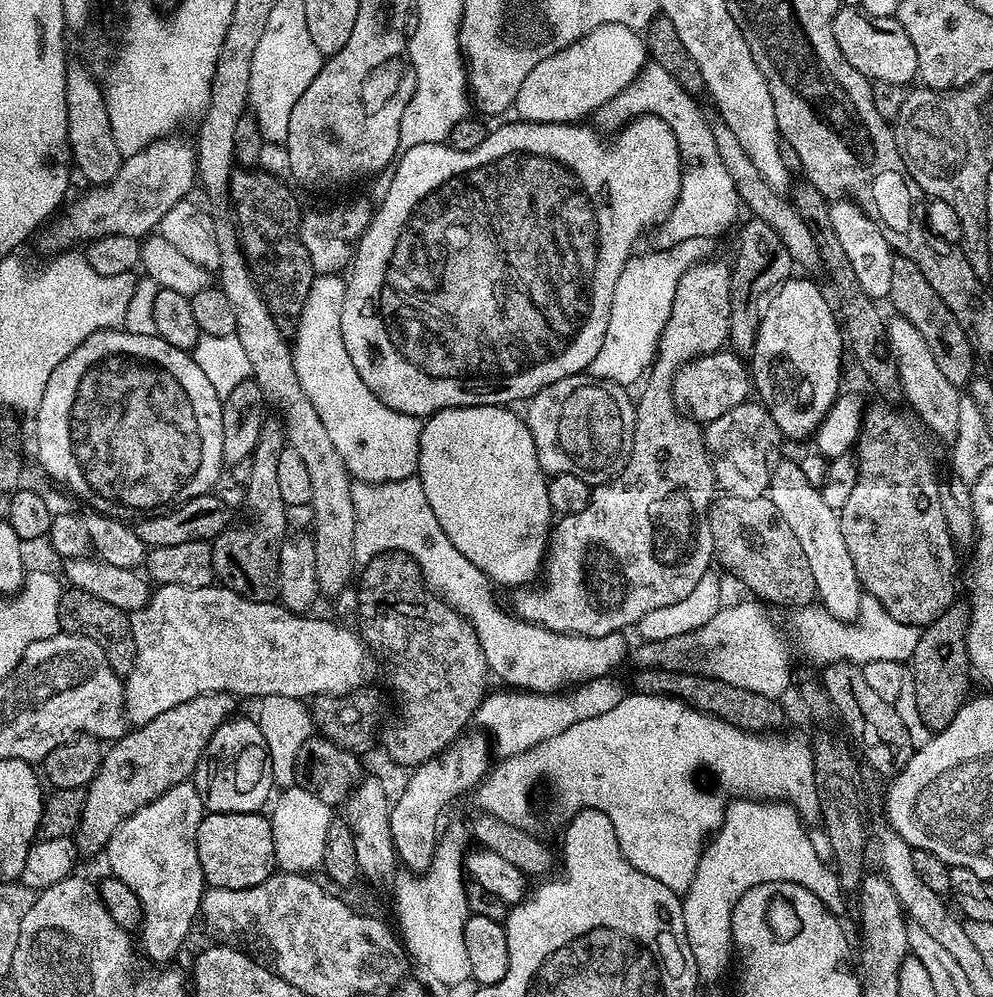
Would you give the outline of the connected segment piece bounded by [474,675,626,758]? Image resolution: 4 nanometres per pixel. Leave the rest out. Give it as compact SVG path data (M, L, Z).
M615 675L594 678L559 694L527 690L503 690L504 692L496 693L489 691L478 706L474 720L485 728L480 727L490 737L497 757L522 754L538 746L538 742L546 742L546 738L554 738L554 734L570 730L574 722L586 722L586 718L606 714L613 706L618 706L618 702L622 702L626 695L626 688L623 688L616 679Z

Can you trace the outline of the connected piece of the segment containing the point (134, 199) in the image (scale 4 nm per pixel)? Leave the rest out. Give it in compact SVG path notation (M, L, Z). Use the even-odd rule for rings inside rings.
M180 134L163 136L161 140L155 140L150 146L146 146L142 152L127 157L120 165L119 174L109 184L92 186L85 196L80 196L72 205L67 205L68 213L52 228L52 244L56 250L68 250L76 243L97 240L110 234L126 234L143 238L155 233L159 229L162 218L166 218L170 206L185 199L189 195L192 184L197 183L196 178L196 150L191 139L183 140Z

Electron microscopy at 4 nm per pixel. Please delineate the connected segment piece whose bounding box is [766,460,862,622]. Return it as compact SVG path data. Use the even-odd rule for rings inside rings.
M792 460L775 465L766 493L769 500L778 506L778 514L786 518L790 530L798 538L814 574L814 586L819 603L831 615L845 622L852 622L860 615L862 589L858 570L854 570L854 558L846 550L846 538L842 538L842 526L838 512L826 504L821 489L808 481L808 476Z

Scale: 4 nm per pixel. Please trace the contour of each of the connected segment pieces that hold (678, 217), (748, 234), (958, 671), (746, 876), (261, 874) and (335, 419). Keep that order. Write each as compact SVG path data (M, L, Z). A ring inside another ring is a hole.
M648 62L631 85L594 113L595 119L600 119L601 129L619 130L637 116L657 116L674 130L674 138L680 147L680 199L673 206L671 217L655 229L656 248L669 248L678 242L686 242L686 238L720 238L732 223L737 223L736 215L742 212L734 178L726 174L726 166L722 166L722 157L718 155L718 146L714 146L709 117L704 117L696 100L697 97L682 90L682 86L678 86L678 82L674 82L674 77L667 70L662 70L662 66Z
M748 218L740 228L740 249L736 252L736 264L731 265L732 293L730 294L730 318L728 319L728 344L731 351L741 358L752 355L752 347L758 338L758 328L774 294L793 275L794 265L790 250L778 238L778 233L766 226L766 222Z
M954 602L933 624L921 629L918 645L910 661L914 693L920 719L933 733L945 729L967 703L970 693L971 664L968 656L968 630L971 607Z
M736 798L729 803L728 807L724 809L724 820L720 827L716 829L714 835L709 839L704 853L700 855L698 862L698 870L694 874L694 878L690 882L687 892L683 893L682 899L684 905L682 906L682 918L686 922L686 938L690 942L690 954L694 954L694 962L696 963L696 975L701 981L704 980L718 980L724 971L728 968L728 959L733 959L734 949L732 947L732 915L734 914L734 906L738 902L738 898L742 898L742 894L746 894L746 890L750 890L754 886L762 886L766 882L794 882L798 886L802 886L806 890L810 890L810 894L814 894L814 898L818 898L824 905L832 912L837 914L843 913L844 900L846 894L840 889L840 880L836 877L835 871L823 860L819 859L814 854L813 843L810 842L809 829L806 827L800 815L796 813L796 809L790 804L785 804L779 800L754 800L751 798Z
M208 812L198 826L198 862L202 862L202 874L208 888L229 888L242 890L258 886L270 878L277 867L274 854L272 822L260 812Z
M320 274L313 279L312 289L300 311L296 324L296 341L291 341L292 365L296 371L298 382L306 394L306 398L318 410L318 418L322 418L322 426L326 426L326 434L334 441L334 450L342 454L344 465L348 467L348 475L366 484L394 482L416 476L418 466L418 450L420 435L424 429L421 417L407 416L398 410L390 410L379 398L358 378L358 370L354 370L354 362L350 362L350 354L346 354L346 342L342 342L342 302L344 301L345 277L340 274Z

